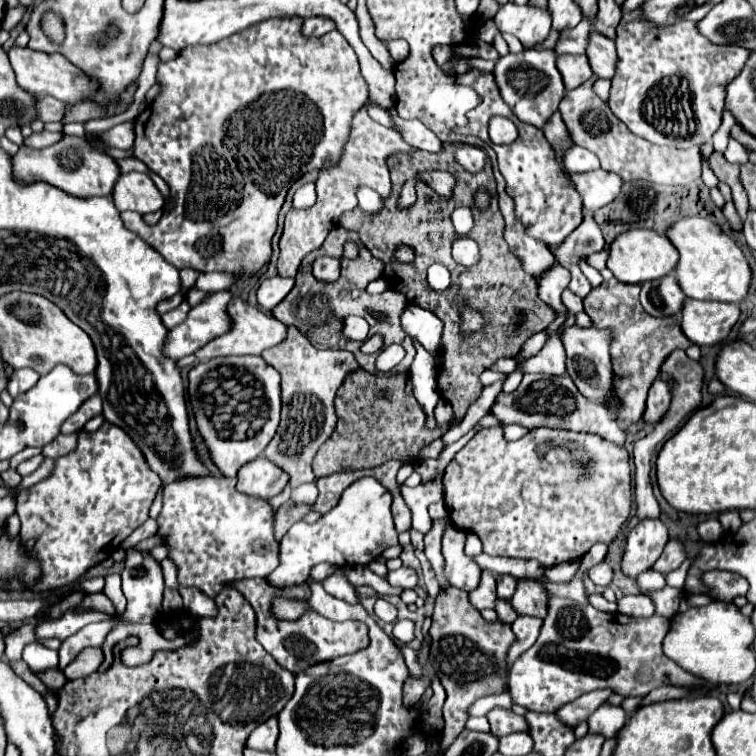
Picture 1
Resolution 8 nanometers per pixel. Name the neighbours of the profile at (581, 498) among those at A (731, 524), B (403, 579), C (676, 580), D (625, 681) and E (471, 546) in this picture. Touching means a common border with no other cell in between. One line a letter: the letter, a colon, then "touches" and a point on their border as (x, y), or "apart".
A: apart
B: apart
C: apart
D: touches (592, 546)
E: touches (478, 538)

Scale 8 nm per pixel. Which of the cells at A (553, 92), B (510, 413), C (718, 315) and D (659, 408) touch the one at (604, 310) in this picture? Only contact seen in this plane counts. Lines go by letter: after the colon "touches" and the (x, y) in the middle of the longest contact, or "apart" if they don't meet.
A: apart
B: touches (614, 417)
C: touches (683, 332)
D: touches (647, 396)

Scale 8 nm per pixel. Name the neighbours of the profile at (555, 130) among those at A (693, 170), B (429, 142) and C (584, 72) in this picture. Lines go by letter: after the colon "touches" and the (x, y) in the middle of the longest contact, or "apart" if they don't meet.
A: touches (566, 127)
B: apart
C: apart

